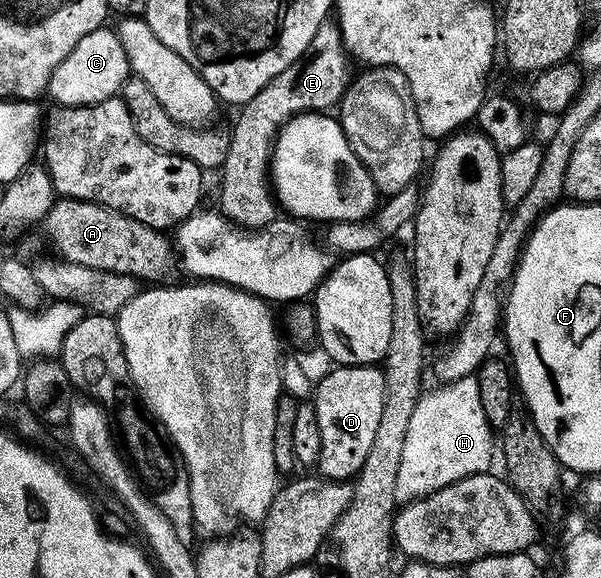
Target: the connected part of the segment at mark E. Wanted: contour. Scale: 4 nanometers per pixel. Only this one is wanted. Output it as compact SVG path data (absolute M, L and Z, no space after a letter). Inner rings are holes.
M327 21L316 29L316 37L312 37L308 49L304 49L297 61L288 65L284 73L272 77L272 81L252 97L252 101L241 104L239 111L242 112L234 123L234 131L229 132L228 157L220 168L222 192L218 195L217 204L220 214L235 227L258 231L279 218L280 207L272 190L268 166L274 140L282 126L295 115L326 113L337 108L352 78L350 66L352 63L346 54L337 22Z

